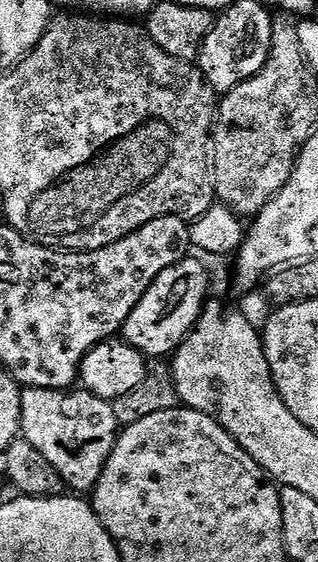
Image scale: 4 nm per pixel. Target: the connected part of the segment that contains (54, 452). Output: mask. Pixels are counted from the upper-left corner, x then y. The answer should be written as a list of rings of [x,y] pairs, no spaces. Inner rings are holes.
[[[26,387],[20,392],[20,401],[22,438],[30,441],[30,445],[38,449],[38,453],[42,453],[42,457],[46,457],[54,469],[58,469],[73,492],[91,492],[116,444],[118,426],[116,411],[112,408],[115,406],[109,400],[91,395],[83,389],[55,391]]]

